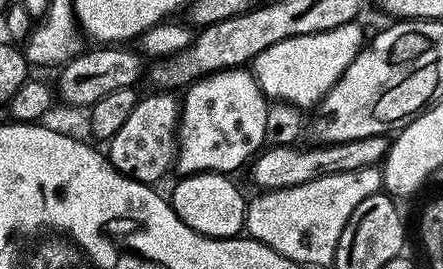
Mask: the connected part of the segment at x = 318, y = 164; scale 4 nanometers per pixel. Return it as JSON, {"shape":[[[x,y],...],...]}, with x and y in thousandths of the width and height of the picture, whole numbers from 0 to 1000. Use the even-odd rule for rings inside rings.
{"shape":[[[842,506],[831,520],[804,520],[790,535],[758,543],[711,543],[702,565],[686,565],[679,543],[607,550],[578,584],[571,669],[598,714],[641,714],[673,699],[725,654],[754,654],[761,639],[808,639],[835,621],[837,599],[867,599],[878,576],[883,535],[869,506]],[[833,580],[842,595],[833,595]]]}

